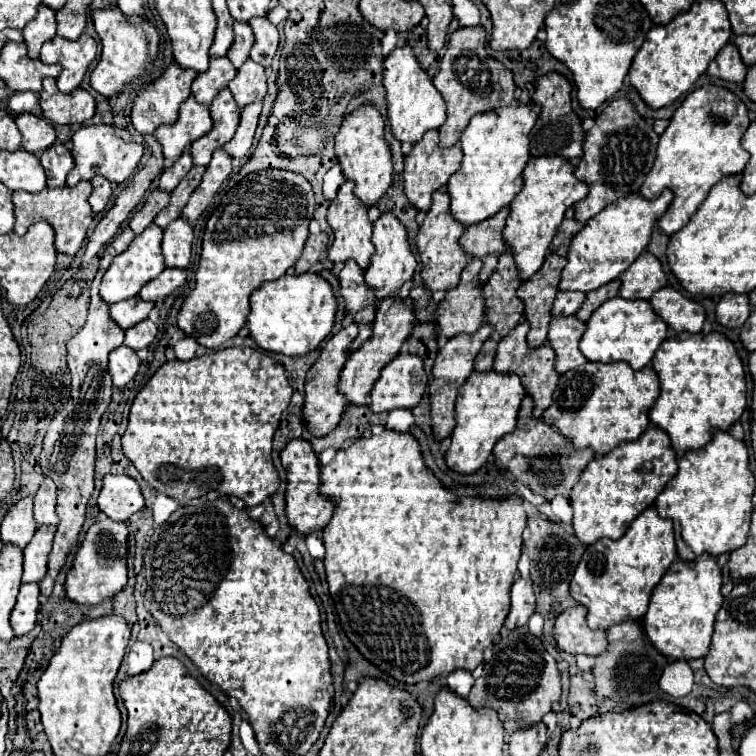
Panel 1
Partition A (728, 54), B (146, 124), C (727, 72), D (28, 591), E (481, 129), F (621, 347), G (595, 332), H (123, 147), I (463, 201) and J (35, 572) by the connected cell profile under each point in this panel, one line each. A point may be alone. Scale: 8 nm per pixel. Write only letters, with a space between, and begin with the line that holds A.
A C
B
D
E I
F G
H
J

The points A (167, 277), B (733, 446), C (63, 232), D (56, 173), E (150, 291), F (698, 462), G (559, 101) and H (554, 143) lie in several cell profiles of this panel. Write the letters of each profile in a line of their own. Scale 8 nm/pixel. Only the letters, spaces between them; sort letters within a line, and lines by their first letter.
A E
B F
C
D
G H

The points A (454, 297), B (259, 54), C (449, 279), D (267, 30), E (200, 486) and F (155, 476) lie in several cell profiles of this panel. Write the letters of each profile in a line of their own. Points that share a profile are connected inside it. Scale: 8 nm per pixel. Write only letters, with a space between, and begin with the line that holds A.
A
B D
C
E F

